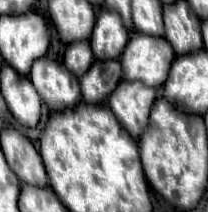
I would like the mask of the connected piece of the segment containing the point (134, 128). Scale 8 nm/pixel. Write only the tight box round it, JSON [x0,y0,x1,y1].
[108,81,156,139]

